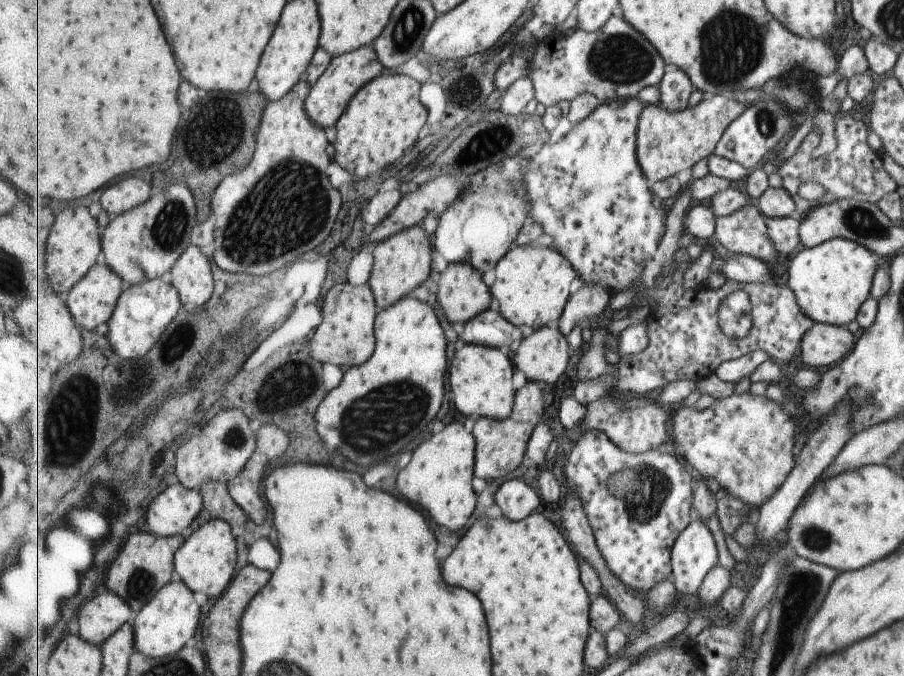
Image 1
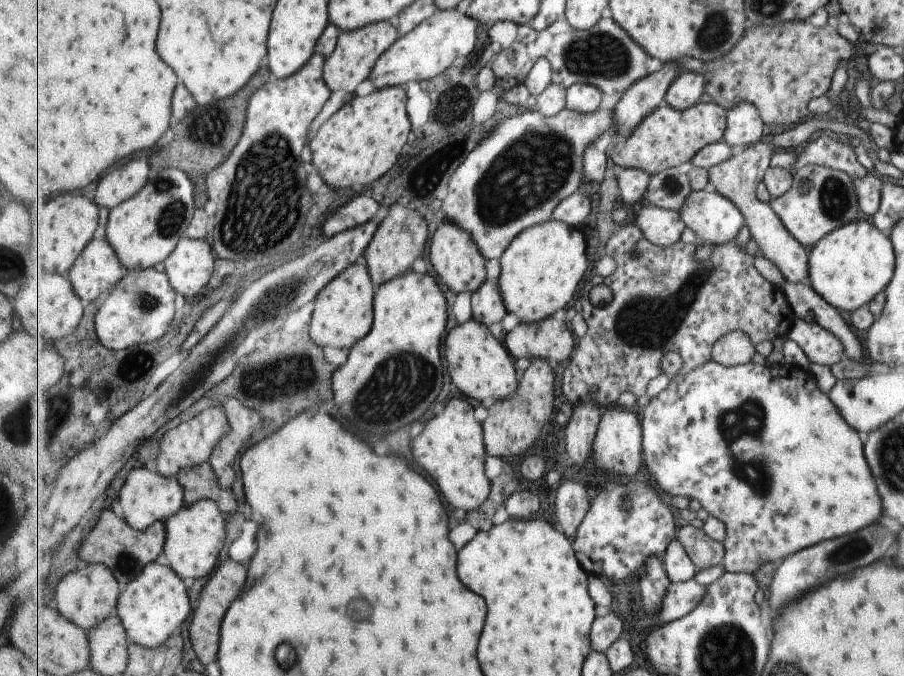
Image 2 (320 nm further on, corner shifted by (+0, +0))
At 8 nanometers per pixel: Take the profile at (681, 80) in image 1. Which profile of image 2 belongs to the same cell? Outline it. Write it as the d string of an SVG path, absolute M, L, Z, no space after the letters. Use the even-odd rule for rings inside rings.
M699 71L681 73L671 85L666 94L666 102L677 110L687 110L694 107L706 93L708 80Z

